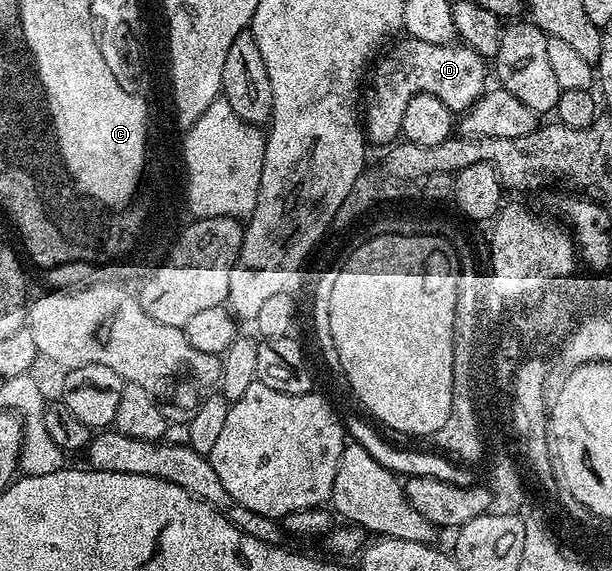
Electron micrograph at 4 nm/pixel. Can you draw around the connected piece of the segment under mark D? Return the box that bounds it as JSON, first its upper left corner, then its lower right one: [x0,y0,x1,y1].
[360,38,487,145]

